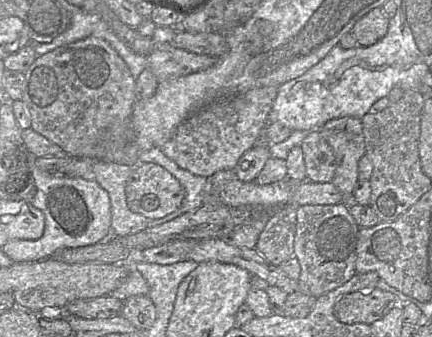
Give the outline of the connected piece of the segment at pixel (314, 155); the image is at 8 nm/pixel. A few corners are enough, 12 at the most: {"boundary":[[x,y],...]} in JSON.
{"boundary":[[320,130],[300,146],[308,180],[329,183],[334,155]]}

